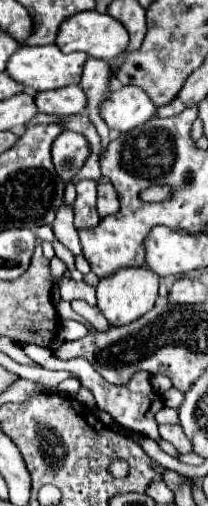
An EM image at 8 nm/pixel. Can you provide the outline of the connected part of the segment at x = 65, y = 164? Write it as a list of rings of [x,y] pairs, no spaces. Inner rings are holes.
[[[64,130],[52,144],[54,166],[56,166],[58,176],[64,182],[72,182],[72,178],[80,172],[88,156],[90,156],[88,140],[78,132]]]

